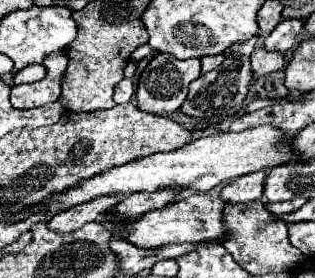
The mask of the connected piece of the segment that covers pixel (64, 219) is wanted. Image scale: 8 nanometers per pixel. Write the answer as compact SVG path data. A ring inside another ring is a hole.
M101 195L97 199L91 199L87 203L79 203L79 205L73 205L69 209L61 211L53 219L49 219L47 223L53 227L53 231L61 231L61 233L77 231L85 223L95 221L101 213L113 209L117 201L119 201L117 195Z

